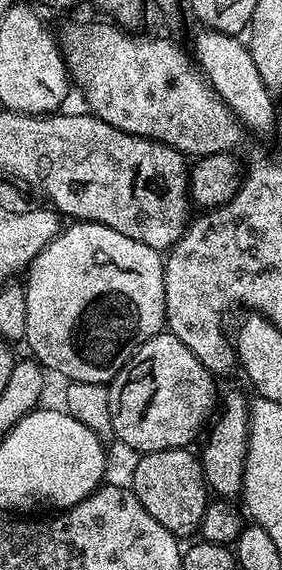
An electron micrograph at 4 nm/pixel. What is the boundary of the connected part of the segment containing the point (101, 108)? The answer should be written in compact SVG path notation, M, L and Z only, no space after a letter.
M67 22L57 30L57 41L67 64L67 73L74 89L76 86L83 93L86 109L121 132L152 138L180 152L234 151L235 133L241 130L241 123L207 81L192 55L188 51L186 54L177 43L167 38L134 38L131 35L134 33L107 22Z

